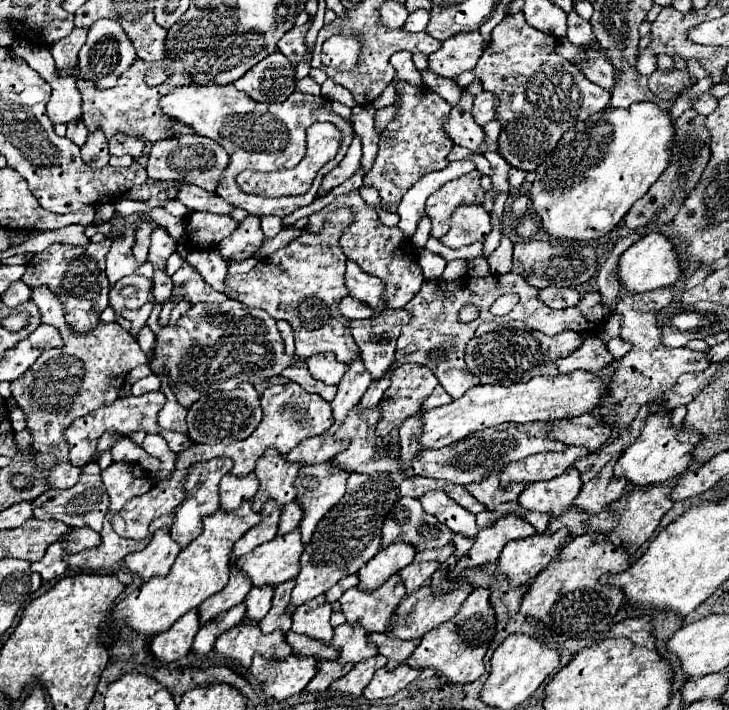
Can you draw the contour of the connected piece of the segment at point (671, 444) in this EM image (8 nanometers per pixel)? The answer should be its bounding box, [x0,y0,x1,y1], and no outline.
[614,415,702,487]

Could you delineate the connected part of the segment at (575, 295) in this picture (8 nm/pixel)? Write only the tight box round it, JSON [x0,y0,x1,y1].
[540,287,580,309]

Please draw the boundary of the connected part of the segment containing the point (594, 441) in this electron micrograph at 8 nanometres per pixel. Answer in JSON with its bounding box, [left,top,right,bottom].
[548,413,612,453]

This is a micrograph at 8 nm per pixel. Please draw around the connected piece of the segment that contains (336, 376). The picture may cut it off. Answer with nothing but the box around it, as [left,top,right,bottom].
[306,353,348,385]

